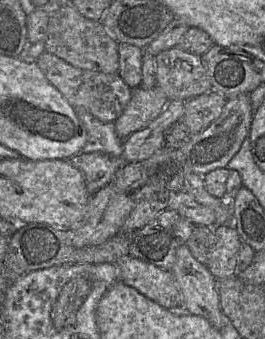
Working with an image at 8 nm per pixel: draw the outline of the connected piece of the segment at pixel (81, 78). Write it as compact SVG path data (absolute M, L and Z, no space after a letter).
M46 51L35 62L48 81L64 96L70 105L84 108L102 122L115 122L130 101L132 89L118 73L107 74L83 70Z

